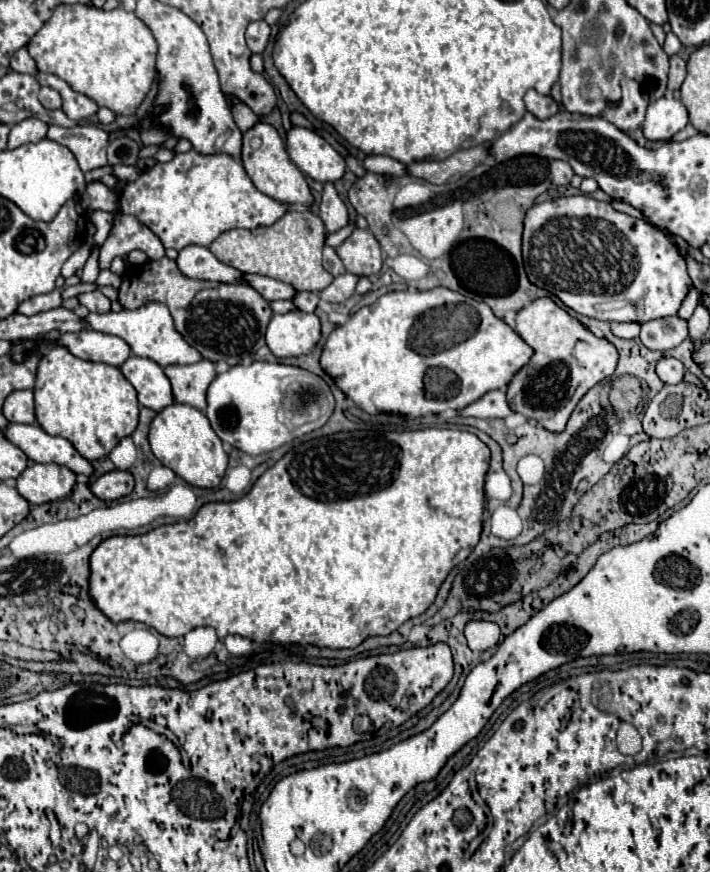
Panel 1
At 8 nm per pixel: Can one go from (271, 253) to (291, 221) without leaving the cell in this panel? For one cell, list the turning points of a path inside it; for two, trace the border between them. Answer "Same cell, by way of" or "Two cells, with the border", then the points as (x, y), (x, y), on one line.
Same cell, by way of (287, 240)

